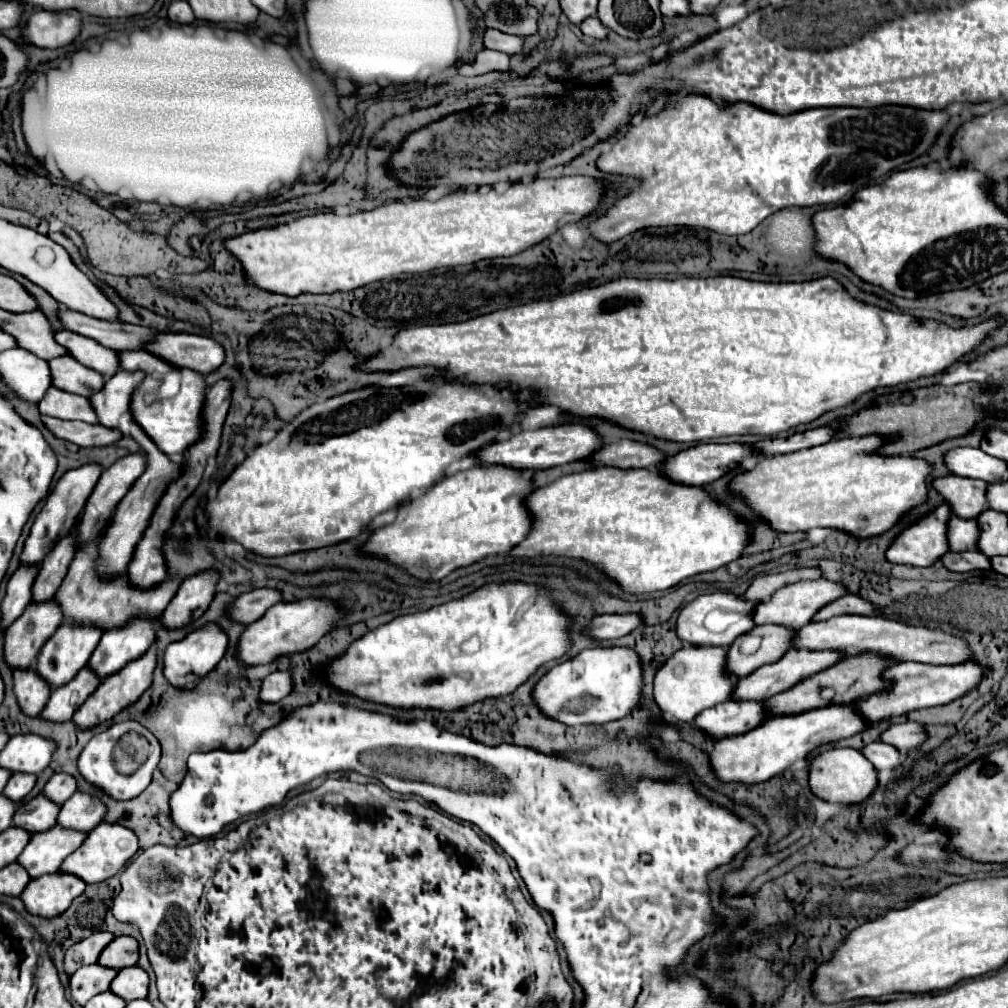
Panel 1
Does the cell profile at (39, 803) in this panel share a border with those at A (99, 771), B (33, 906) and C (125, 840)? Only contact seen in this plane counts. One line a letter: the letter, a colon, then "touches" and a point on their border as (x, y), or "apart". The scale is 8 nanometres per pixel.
A: apart
B: apart
C: apart

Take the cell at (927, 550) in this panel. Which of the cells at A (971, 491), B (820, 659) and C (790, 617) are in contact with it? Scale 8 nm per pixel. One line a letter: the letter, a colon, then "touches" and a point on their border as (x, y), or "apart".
A: touches (949, 506)
B: apart
C: apart

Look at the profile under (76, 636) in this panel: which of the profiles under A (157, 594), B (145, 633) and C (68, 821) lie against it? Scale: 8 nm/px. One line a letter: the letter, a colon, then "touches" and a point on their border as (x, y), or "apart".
A: touches (84, 624)
B: touches (94, 649)
C: apart

